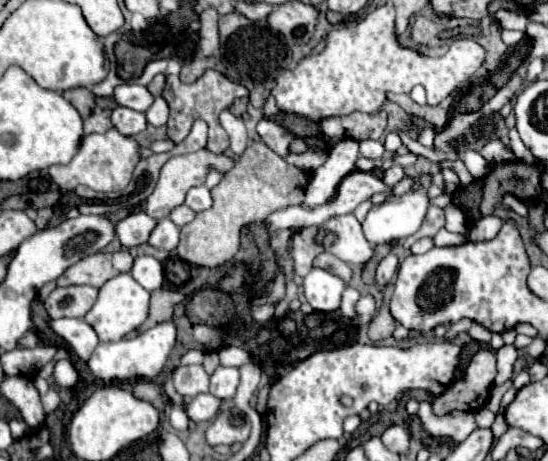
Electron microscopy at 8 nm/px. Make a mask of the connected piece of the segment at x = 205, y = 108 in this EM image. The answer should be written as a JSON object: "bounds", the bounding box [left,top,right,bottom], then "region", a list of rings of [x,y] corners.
{"bounds":[163,69,249,153],"region":[[[207,69],[191,85],[181,83],[179,77],[175,77],[175,75],[167,75],[167,85],[165,85],[163,97],[167,99],[167,103],[171,107],[171,117],[169,117],[169,123],[167,123],[169,139],[175,141],[175,143],[181,143],[189,135],[193,121],[195,119],[203,119],[209,125],[209,143],[207,143],[207,149],[213,151],[213,153],[223,153],[229,147],[229,137],[227,137],[225,129],[219,123],[219,113],[229,109],[231,103],[237,97],[247,97],[247,95],[249,95],[249,89],[245,85],[227,79],[223,73],[219,73],[215,69]]]}

